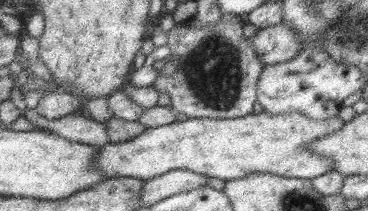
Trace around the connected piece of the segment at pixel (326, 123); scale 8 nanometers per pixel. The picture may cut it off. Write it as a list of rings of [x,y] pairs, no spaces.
[[[264,112],[234,119],[188,118],[145,129],[142,135],[127,143],[110,143],[99,149],[96,169],[109,178],[139,178],[147,181],[170,169],[186,169],[223,182],[246,177],[251,173],[274,174],[313,180],[331,171],[329,158],[321,158],[309,150],[311,141],[337,132],[342,123],[337,114],[327,120],[313,121],[303,114],[269,115]]]

